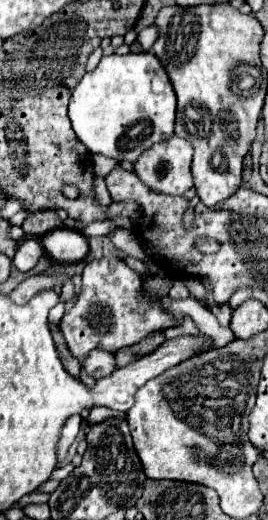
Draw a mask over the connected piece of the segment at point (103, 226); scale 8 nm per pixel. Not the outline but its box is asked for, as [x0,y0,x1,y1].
[82,220,118,236]

